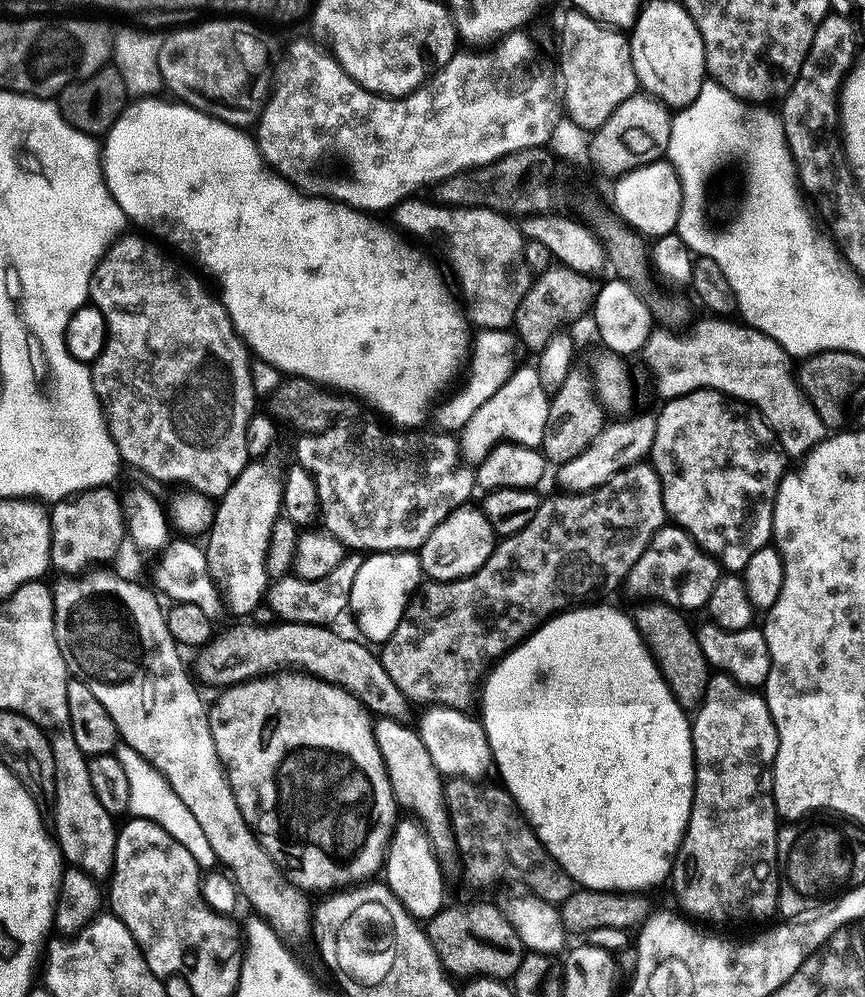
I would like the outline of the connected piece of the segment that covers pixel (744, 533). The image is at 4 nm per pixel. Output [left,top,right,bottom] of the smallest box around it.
[650,388,786,574]

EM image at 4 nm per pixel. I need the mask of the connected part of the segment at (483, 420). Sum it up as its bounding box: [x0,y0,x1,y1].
[459,366,550,466]

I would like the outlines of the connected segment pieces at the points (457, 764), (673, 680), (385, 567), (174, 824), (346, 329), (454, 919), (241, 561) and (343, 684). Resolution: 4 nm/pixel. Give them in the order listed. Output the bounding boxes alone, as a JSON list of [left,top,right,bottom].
[[418,706,493,778],[630,598,710,710],[348,551,421,645],[114,743,217,869],[102,98,470,430],[426,904,526,981],[203,462,283,618],[195,622,410,721]]

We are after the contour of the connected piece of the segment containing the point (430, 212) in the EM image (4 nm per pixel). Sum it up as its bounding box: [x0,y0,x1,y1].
[394,198,530,330]

